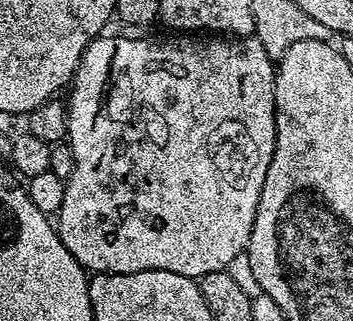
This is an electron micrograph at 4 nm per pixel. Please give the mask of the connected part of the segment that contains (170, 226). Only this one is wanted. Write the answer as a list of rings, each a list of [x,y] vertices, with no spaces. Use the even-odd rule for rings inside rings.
[[[93,36],[93,37],[92,37],[92,39],[91,39],[91,40],[90,40],[90,42],[89,42],[89,43],[87,43],[87,44],[86,44],[86,46],[85,46],[85,51],[83,51],[83,52],[82,52],[82,54],[81,54],[81,59],[79,59],[79,60],[78,60],[78,62],[77,62],[77,71],[75,71],[75,72],[74,72],[74,74],[73,74],[73,91],[71,91],[71,92],[70,92],[70,94],[69,94],[69,108],[68,108],[68,106],[67,106],[67,117],[66,117],[66,120],[65,120],[65,132],[64,132],[64,137],[65,137],[65,138],[66,138],[66,139],[68,139],[68,138],[69,138],[69,154],[70,154],[70,156],[71,156],[71,157],[73,157],[73,163],[71,163],[71,164],[70,164],[70,166],[69,166],[69,170],[68,170],[68,171],[67,171],[67,172],[66,172],[66,171],[64,171],[64,174],[63,174],[63,179],[62,179],[62,190],[61,190],[61,196],[60,196],[60,200],[59,200],[59,207],[58,207],[58,208],[57,208],[57,211],[56,211],[56,213],[55,213],[55,220],[57,220],[57,236],[58,236],[58,238],[59,238],[59,240],[60,240],[60,242],[61,242],[61,244],[62,244],[62,246],[63,246],[63,247],[64,247],[64,248],[65,248],[65,249],[66,249],[66,250],[67,250],[67,252],[68,252],[68,254],[69,254],[69,255],[70,255],[70,256],[71,256],[71,257],[72,257],[72,258],[73,258],[73,259],[74,259],[74,260],[75,260],[75,261],[76,261],[76,262],[77,262],[77,263],[78,263],[78,264],[79,264],[79,265],[81,265],[81,266],[83,266],[83,267],[85,267],[85,268],[87,268],[87,269],[89,269],[89,270],[91,270],[91,271],[89,271],[89,272],[90,272],[90,273],[93,273],[93,274],[98,274],[98,273],[100,273],[100,274],[134,274],[134,273],[135,273],[135,272],[141,272],[141,271],[153,271],[153,270],[155,270],[155,271],[169,271],[169,272],[175,272],[175,273],[176,273],[176,274],[177,274],[177,275],[185,275],[185,276],[187,276],[187,277],[188,277],[188,278],[192,278],[192,279],[194,279],[194,280],[197,280],[197,279],[200,279],[200,277],[201,277],[201,276],[203,276],[203,275],[205,275],[205,274],[211,274],[211,273],[218,273],[218,272],[219,272],[219,271],[222,271],[222,270],[223,270],[223,269],[226,269],[226,268],[225,268],[225,266],[226,266],[226,265],[227,265],[227,264],[228,264],[228,263],[229,263],[229,262],[231,262],[231,261],[233,261],[233,260],[234,260],[234,258],[235,258],[235,256],[236,256],[236,254],[237,254],[237,250],[238,250],[238,254],[239,254],[239,249],[240,249],[240,246],[241,246],[241,243],[244,243],[244,242],[245,242],[245,241],[246,241],[246,238],[247,238],[247,237],[248,237],[248,233],[249,233],[249,227],[251,227],[251,226],[252,226],[252,211],[253,211],[253,209],[254,209],[254,206],[255,206],[255,201],[256,201],[256,195],[257,195],[257,190],[256,190],[256,187],[255,187],[255,186],[254,186],[254,184],[255,184],[255,182],[252,182],[252,178],[253,178],[253,174],[254,174],[254,172],[255,172],[255,170],[256,170],[256,168],[257,168],[257,157],[259,157],[259,156],[260,156],[260,154],[261,154],[261,150],[260,150],[260,148],[259,148],[259,147],[257,147],[257,134],[256,134],[256,132],[255,132],[255,131],[253,131],[253,129],[255,129],[255,128],[256,128],[256,126],[257,126],[257,109],[259,109],[259,108],[260,108],[260,106],[261,106],[261,70],[260,70],[260,68],[259,68],[259,67],[257,67],[257,62],[256,62],[256,60],[255,60],[255,59],[253,59],[253,58],[252,58],[252,56],[251,56],[251,55],[249,55],[249,54],[248,54],[248,52],[247,52],[247,51],[245,51],[245,50],[244,50],[244,48],[243,48],[243,47],[241,47],[241,46],[240,46],[240,44],[239,44],[239,43],[237,43],[237,42],[228,42],[228,40],[227,40],[227,39],[225,39],[225,38],[228,38],[228,37],[225,37],[225,36],[217,36],[217,37],[214,37],[214,38],[217,38],[217,39],[215,39],[215,40],[214,40],[214,42],[185,42],[185,43],[183,43],[183,44],[182,44],[182,46],[172,46],[172,44],[171,44],[171,43],[169,43],[169,42],[161,42],[161,43],[157,43],[157,42],[148,42],[148,40],[149,40],[149,38],[148,38],[148,37],[145,37],[145,36],[144,36],[144,37],[141,37],[141,38],[139,38],[139,39],[127,39],[127,40],[123,40],[123,39],[113,39],[113,40],[103,40],[103,39],[101,39],[101,38],[99,38],[99,37],[98,37],[98,36]],[[212,130],[214,130],[214,132],[215,132],[215,133],[217,133],[217,146],[213,146],[213,147],[211,147],[211,148],[210,148],[210,150],[209,150],[209,162],[204,162],[204,160],[203,160],[203,159],[201,159],[201,157],[203,157],[203,156],[204,156],[204,154],[205,154],[205,134],[209,134],[209,133],[211,133],[211,132],[212,132]]]

